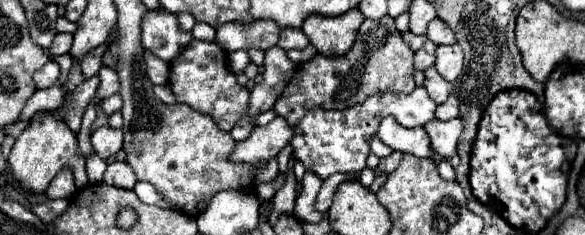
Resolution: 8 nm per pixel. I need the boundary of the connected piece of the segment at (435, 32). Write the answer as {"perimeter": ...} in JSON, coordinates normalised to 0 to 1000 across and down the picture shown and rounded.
{"perimeter":[[[744,77],[733,94],[733,119],[730,119],[730,162],[740,179],[740,187],[774,187],[778,179],[778,136],[754,85],[754,77]]]}

